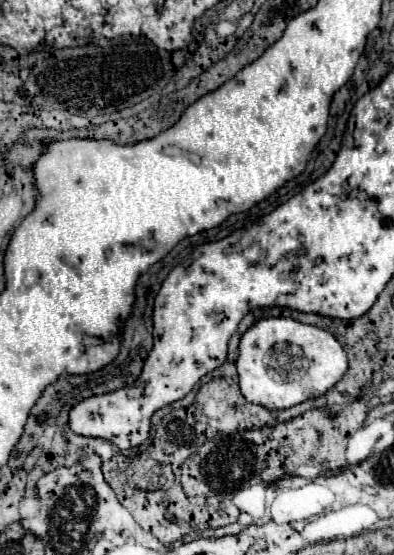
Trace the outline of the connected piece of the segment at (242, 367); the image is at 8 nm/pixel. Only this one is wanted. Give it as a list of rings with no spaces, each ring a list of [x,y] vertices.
[[[261,319],[245,331],[239,343],[237,373],[241,393],[249,403],[271,411],[289,409],[307,399],[325,395],[347,369],[347,355],[329,331],[303,325],[295,319]]]

